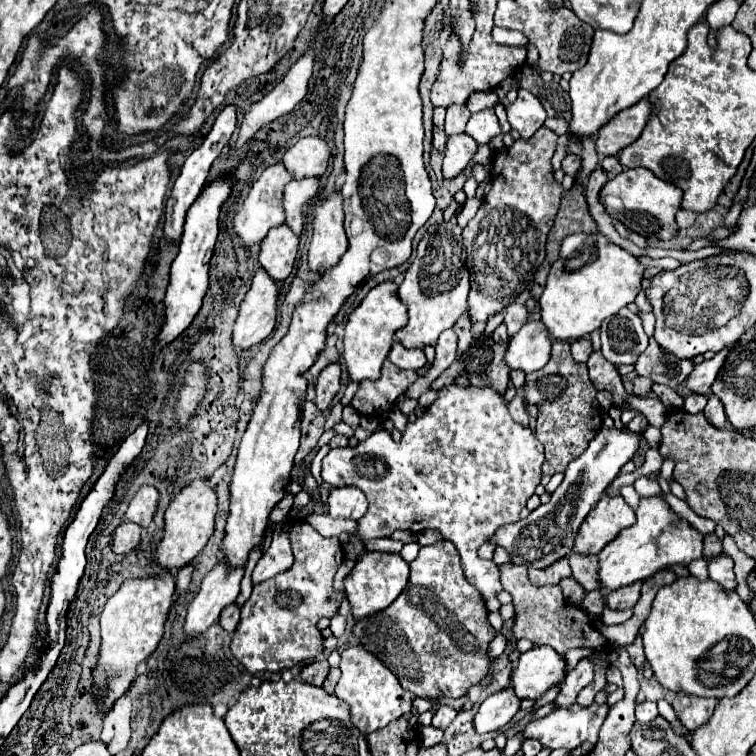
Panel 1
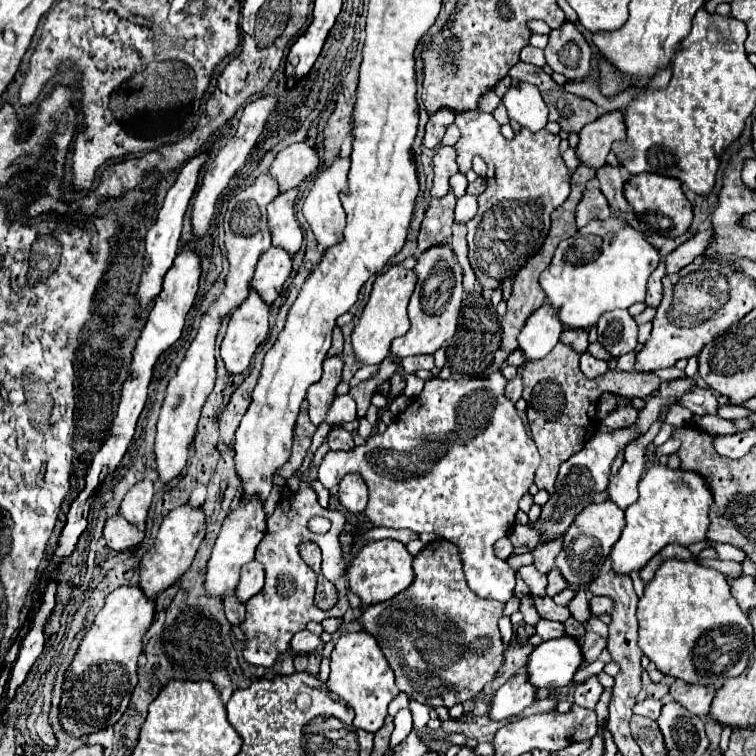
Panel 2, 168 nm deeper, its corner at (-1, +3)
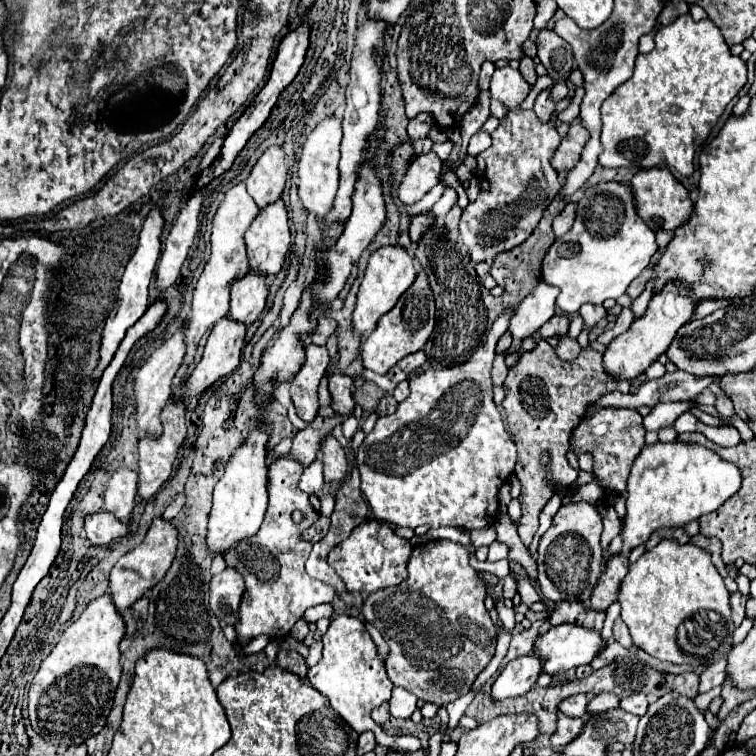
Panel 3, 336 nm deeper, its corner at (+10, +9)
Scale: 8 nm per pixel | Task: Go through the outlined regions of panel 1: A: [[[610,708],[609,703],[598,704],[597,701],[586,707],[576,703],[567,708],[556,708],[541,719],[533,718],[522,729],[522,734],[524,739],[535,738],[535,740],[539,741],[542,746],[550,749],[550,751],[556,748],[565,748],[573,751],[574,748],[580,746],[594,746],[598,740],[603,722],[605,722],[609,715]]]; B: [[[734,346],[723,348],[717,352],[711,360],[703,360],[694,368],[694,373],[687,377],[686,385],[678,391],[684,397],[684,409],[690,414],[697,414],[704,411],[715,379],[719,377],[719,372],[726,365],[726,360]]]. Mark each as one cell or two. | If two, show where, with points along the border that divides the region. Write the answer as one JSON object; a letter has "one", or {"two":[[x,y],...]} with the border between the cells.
{"A":"one","B":{"two":[[708,395],[706,393],[687,391],[684,396]]}}

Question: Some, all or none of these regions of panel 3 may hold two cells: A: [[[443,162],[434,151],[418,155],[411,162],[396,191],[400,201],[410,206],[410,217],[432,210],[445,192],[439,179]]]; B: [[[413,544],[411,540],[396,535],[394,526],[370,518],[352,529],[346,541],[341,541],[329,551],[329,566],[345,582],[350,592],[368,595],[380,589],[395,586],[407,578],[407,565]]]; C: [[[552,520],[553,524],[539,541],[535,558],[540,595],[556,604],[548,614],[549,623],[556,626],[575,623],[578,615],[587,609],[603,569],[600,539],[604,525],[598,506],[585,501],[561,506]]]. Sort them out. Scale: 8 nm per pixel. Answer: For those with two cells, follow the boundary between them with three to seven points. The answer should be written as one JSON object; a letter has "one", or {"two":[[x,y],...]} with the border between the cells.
{"A":{"two":[[440,181],[425,194],[410,206]]},"B":"one","C":{"two":[[556,604],[563,600],[576,600],[586,605]]}}

